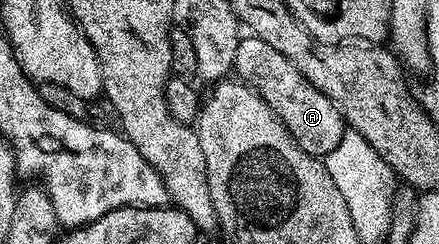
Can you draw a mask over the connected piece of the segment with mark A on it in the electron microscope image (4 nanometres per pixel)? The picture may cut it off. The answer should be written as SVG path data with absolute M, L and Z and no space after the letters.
M246 35L235 50L233 72L236 79L254 88L263 102L271 106L283 126L287 126L294 142L307 150L307 154L323 158L331 154L335 146L339 146L339 138L343 138L347 125L335 102L331 102L331 98L327 98L327 94L323 94L315 86L311 86L311 82L303 78L301 71L283 54L279 54L279 50L275 50L275 46L267 46L267 42L263 42L263 38L258 36Z

